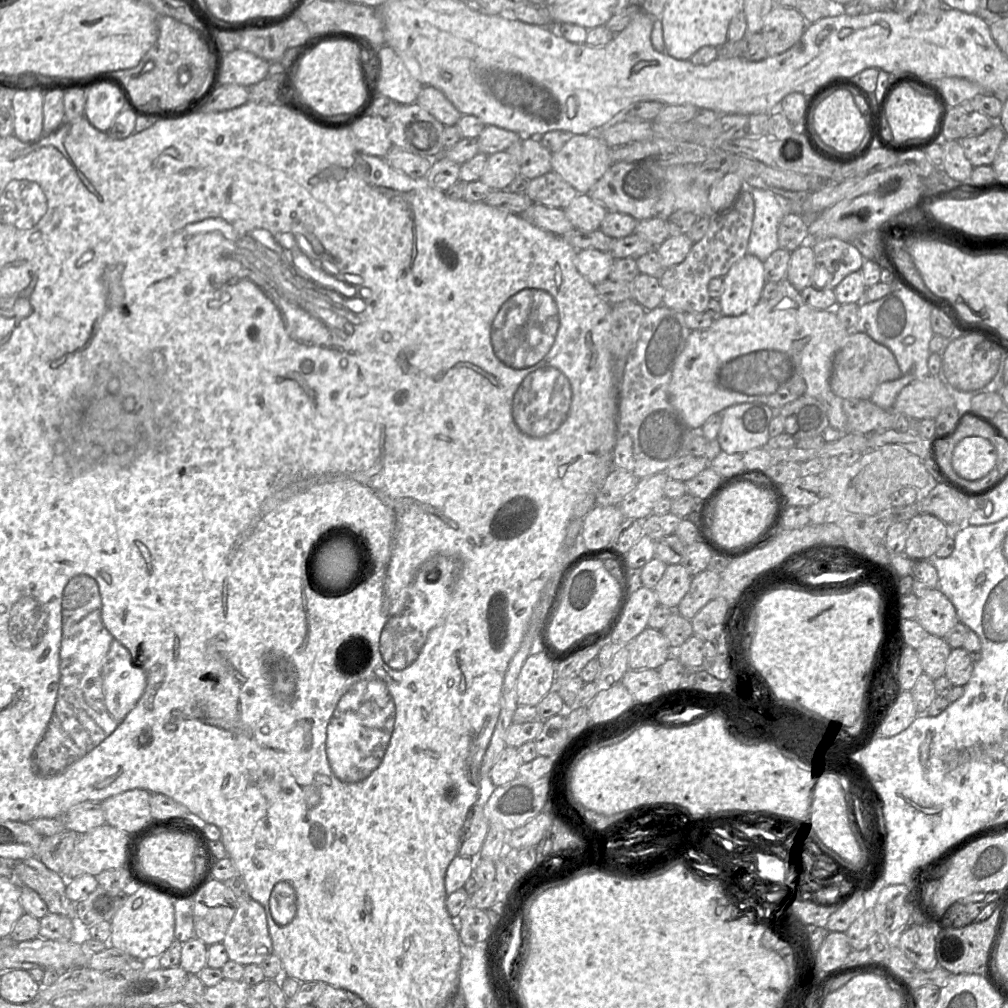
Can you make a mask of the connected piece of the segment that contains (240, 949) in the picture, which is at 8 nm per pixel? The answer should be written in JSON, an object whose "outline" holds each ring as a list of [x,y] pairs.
{"outline":[[[253,899],[239,903],[222,943],[230,960],[243,966],[261,965],[273,953],[272,939],[264,907]]]}

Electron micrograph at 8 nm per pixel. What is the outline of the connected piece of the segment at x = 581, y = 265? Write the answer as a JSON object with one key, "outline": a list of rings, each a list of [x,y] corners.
{"outline":[[[583,249],[577,251],[575,265],[584,278],[596,285],[608,278],[614,260],[609,252]]]}

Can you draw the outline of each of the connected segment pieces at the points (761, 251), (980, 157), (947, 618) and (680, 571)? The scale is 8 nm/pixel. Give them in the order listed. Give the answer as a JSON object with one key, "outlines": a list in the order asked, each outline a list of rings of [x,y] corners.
{"outlines":[[[[755,187],[749,189],[754,200],[754,217],[747,254],[764,262],[779,247],[777,232],[787,209],[787,202],[770,190]]],[[[997,122],[983,134],[958,139],[966,158],[974,167],[991,165],[1006,134]]],[[[939,589],[918,598],[915,619],[928,634],[940,638],[960,622],[955,607]]],[[[681,563],[667,565],[662,578],[653,588],[658,603],[676,610],[690,587],[691,578],[692,576]]]]}

